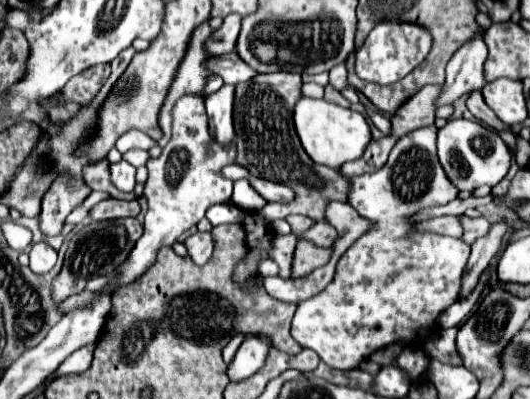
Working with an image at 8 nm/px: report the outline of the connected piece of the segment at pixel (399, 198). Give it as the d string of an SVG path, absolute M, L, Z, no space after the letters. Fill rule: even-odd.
M421 127L411 131L409 135L401 137L395 147L391 149L389 161L377 173L361 175L359 179L351 181L351 195L349 203L355 211L363 217L375 221L375 229L365 233L357 239L337 261L335 277L325 287L325 291L317 293L313 299L297 305L297 313L293 317L291 335L297 343L307 349L313 349L323 363L333 369L355 369L363 359L367 359L377 349L383 349L393 343L417 343L423 335L427 339L437 329L437 317L449 305L459 299L461 293L461 277L471 253L471 247L461 239L443 237L443 235L429 235L429 233L411 233L411 225L407 223L413 213L423 207L433 205L447 205L449 201L457 199L457 187L447 179L435 149L435 135L437 127Z

